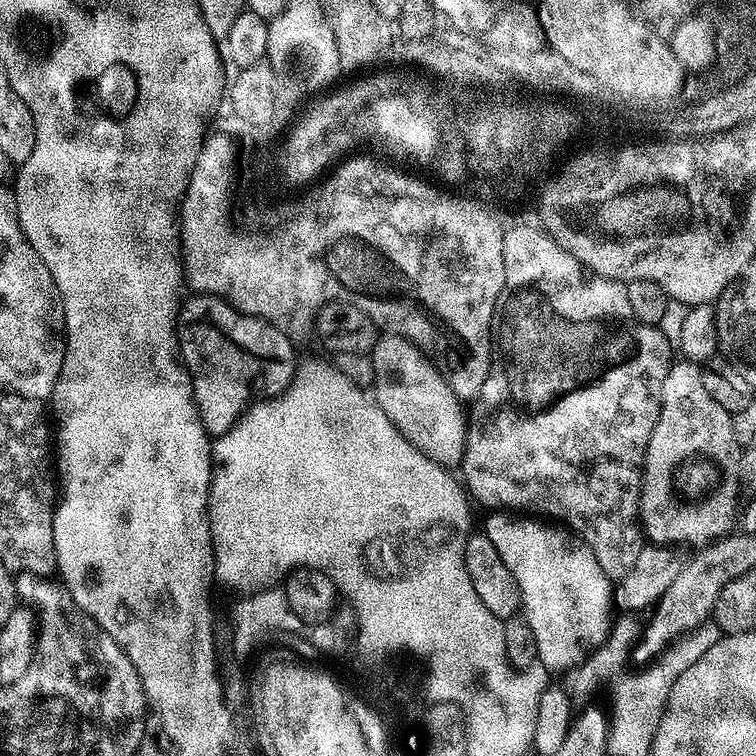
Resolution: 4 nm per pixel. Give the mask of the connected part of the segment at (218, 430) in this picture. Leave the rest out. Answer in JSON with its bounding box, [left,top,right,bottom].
[176,294,296,437]

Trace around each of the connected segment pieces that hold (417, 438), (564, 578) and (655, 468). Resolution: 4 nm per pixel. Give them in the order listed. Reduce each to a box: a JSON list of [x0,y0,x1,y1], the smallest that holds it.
[[370,334,466,465],[482,510,614,673],[640,359,742,546]]

